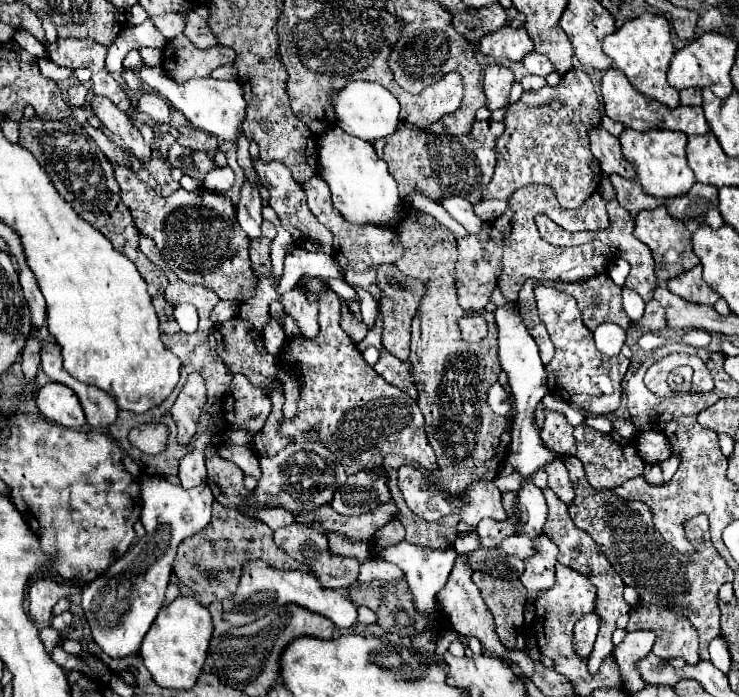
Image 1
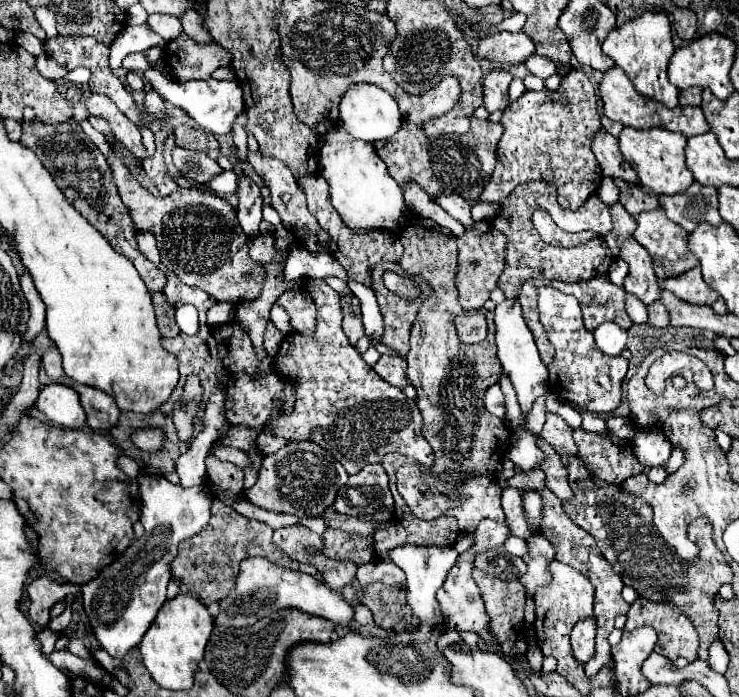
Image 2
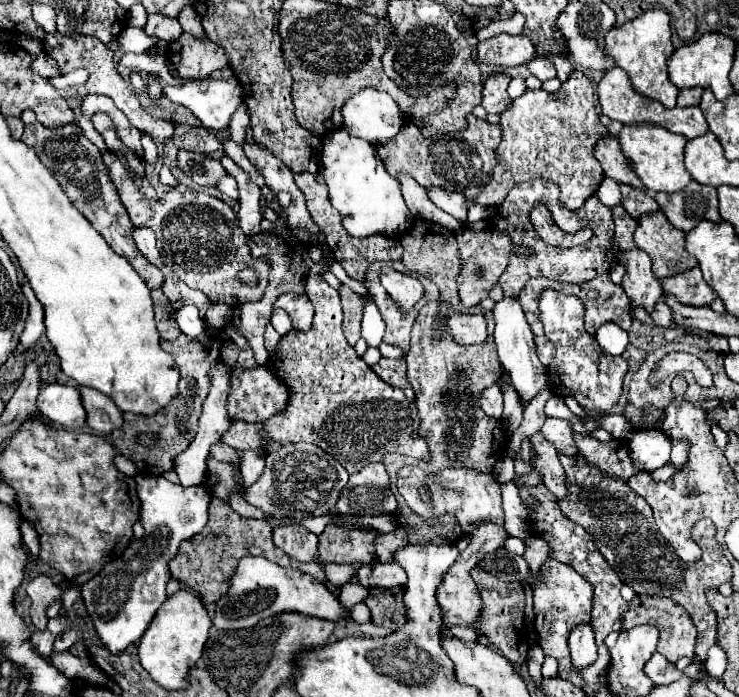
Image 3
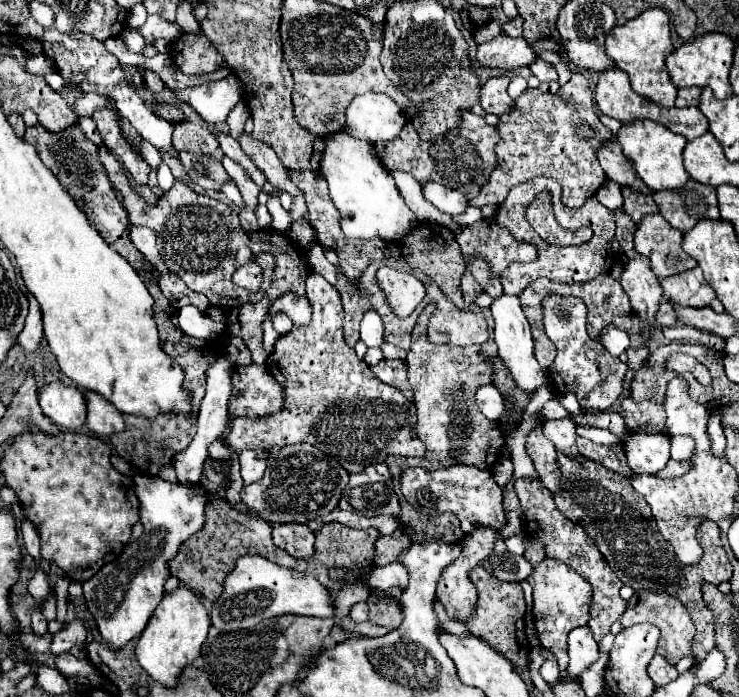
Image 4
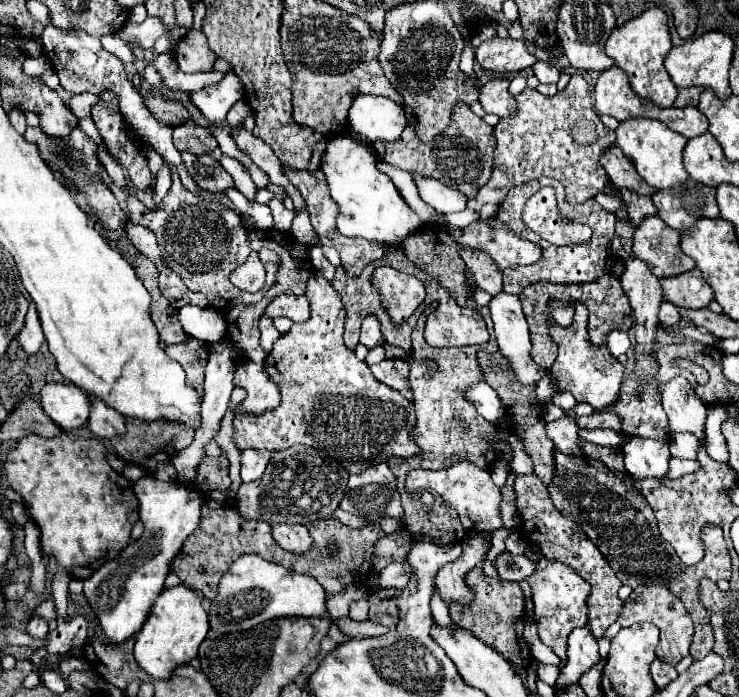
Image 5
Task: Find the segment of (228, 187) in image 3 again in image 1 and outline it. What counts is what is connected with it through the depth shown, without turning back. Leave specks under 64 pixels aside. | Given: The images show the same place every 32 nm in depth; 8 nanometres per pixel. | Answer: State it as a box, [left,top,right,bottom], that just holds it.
[204,168,234,194]

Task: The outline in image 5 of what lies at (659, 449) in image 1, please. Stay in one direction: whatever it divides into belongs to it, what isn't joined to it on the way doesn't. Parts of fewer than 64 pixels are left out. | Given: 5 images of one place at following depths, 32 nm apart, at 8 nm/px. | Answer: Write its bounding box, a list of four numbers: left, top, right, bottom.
[624,438,668,480]

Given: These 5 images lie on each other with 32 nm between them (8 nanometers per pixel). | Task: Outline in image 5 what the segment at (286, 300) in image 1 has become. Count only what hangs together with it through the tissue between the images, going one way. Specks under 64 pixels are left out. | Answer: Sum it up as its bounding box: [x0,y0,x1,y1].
[264,294,310,322]

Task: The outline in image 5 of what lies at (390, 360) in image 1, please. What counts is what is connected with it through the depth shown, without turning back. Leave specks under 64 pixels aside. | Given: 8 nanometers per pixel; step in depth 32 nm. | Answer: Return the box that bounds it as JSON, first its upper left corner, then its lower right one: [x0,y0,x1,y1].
[370,360,412,396]

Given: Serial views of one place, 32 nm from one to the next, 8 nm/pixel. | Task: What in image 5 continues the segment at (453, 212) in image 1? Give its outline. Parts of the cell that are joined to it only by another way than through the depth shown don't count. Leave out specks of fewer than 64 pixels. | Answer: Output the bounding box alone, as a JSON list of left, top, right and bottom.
[412,174,466,214]

